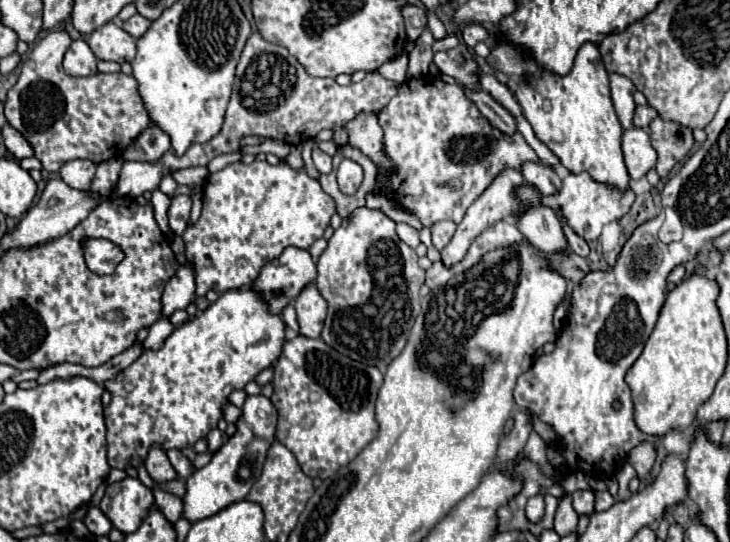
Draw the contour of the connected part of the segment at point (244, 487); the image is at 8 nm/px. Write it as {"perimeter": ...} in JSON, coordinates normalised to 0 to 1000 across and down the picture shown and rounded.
{"perimeter":[[[340,729],[332,758],[334,758],[334,766],[323,780],[326,784],[323,803],[318,803],[296,832],[296,839],[290,843],[290,851],[285,858],[279,858],[263,880],[255,884],[255,910],[249,917],[249,928],[252,928],[249,954],[258,958],[260,965],[290,954],[299,943],[304,943],[326,924],[334,924],[342,899],[359,873],[359,858],[362,858],[364,836],[367,836],[367,825],[375,814],[381,766],[378,766],[378,755],[373,751],[370,736],[364,736],[362,729]]]}

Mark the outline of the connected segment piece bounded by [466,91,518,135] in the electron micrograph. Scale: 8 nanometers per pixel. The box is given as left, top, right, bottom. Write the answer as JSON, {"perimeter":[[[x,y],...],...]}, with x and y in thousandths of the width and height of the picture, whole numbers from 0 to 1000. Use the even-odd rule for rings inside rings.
{"perimeter":[[[638,168],[641,183],[649,186],[649,194],[658,201],[658,208],[674,227],[679,231],[690,249],[704,249],[707,238],[707,220],[701,216],[701,208],[696,201],[690,201],[671,172],[666,168],[658,168],[658,172],[647,172],[647,168]]]}

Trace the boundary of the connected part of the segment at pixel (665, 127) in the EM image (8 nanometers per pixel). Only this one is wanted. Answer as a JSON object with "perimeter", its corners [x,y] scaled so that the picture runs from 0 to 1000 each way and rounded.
{"perimeter":[[[899,216],[890,227],[890,256],[901,282],[899,319],[910,330],[926,301],[932,301],[951,268],[951,249],[945,234],[937,234],[926,223],[910,223]]]}

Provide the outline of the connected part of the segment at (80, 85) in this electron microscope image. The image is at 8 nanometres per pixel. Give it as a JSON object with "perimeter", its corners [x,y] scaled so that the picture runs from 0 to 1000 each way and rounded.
{"perimeter":[[[71,54],[60,65],[44,90],[41,105],[30,120],[25,153],[11,168],[8,183],[8,220],[19,238],[25,238],[47,271],[47,290],[55,293],[63,315],[77,319],[90,297],[123,293],[140,301],[153,290],[167,290],[173,271],[205,231],[203,208],[195,194],[186,146],[170,135],[132,135],[126,142],[93,142],[85,131],[85,109],[96,87],[99,68],[90,54]]]}

